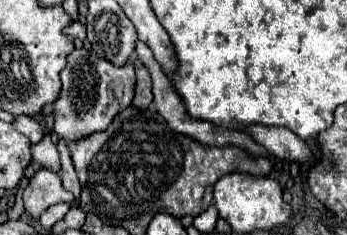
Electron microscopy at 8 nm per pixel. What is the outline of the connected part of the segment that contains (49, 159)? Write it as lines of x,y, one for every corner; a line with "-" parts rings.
45,135
39,143
31,145
31,153
33,153
33,161
37,161
41,167
47,167
47,169
59,173
59,169
61,169
61,165
59,165
59,151
53,145
49,135

